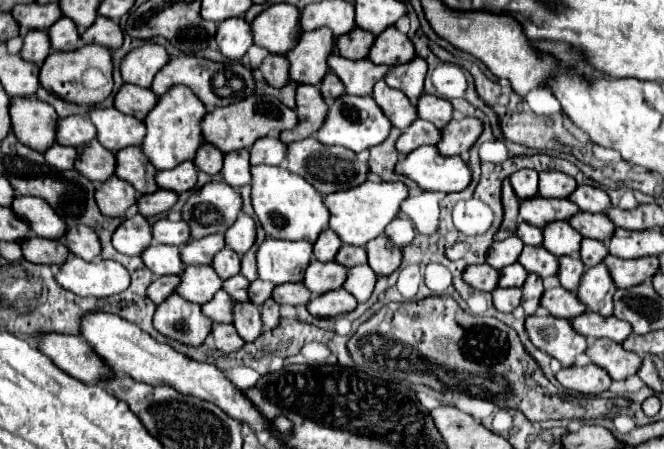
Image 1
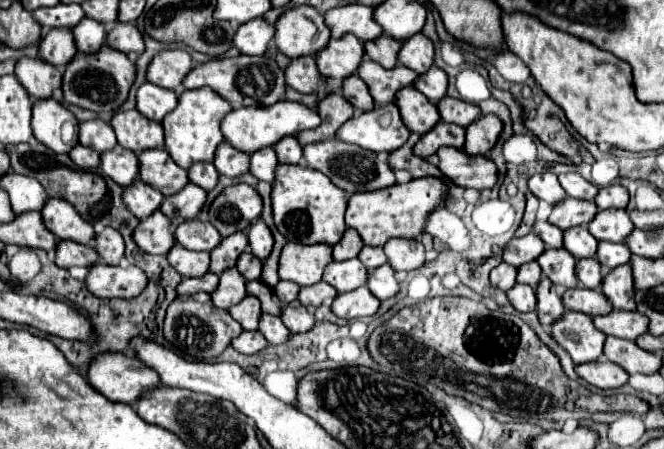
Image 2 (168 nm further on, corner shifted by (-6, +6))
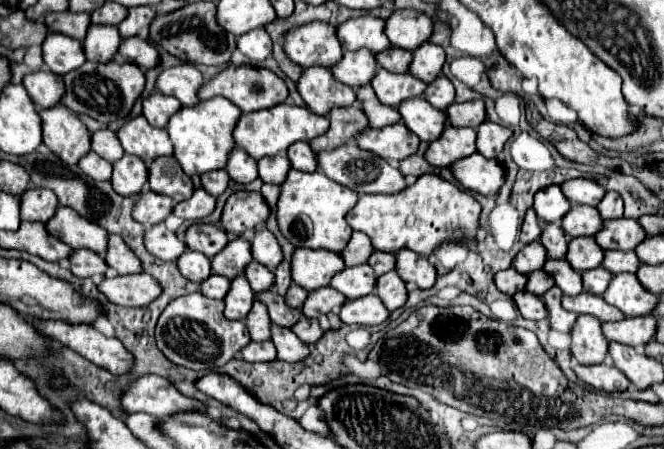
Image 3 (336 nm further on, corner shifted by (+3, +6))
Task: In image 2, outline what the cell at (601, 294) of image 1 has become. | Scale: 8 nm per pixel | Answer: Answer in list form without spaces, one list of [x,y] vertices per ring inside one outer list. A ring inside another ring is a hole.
[[[618,266],[610,270],[604,276],[602,282],[604,296],[612,302],[616,310],[636,310],[634,302],[634,278],[632,278],[632,266]],[[632,292],[632,294],[630,294]]]

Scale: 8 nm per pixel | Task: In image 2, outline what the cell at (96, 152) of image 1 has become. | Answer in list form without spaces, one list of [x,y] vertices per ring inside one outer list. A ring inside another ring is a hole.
[[[116,146],[114,150],[102,154],[102,172],[122,188],[128,188],[140,176],[138,154],[122,146]]]

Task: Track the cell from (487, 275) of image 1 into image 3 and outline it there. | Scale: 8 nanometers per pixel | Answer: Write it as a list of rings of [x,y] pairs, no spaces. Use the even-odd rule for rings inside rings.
[[[507,268],[507,270],[501,270],[495,274],[495,286],[505,292],[507,296],[513,296],[517,290],[523,290],[525,288],[525,282],[527,282],[527,276],[525,274],[519,274],[515,268]]]

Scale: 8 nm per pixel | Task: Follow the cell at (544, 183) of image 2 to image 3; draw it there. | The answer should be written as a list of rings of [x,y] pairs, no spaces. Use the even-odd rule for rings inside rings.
[[[553,184],[553,186],[547,186],[545,190],[537,190],[533,208],[537,216],[545,218],[547,222],[557,222],[567,214],[567,210],[571,208],[571,202],[563,196],[561,188]]]

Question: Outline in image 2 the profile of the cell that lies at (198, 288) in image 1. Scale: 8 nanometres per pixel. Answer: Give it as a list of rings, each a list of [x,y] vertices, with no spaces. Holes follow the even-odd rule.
[[[230,268],[220,274],[218,292],[214,292],[212,302],[214,302],[214,306],[228,310],[230,306],[242,302],[242,298],[246,298],[246,296],[248,296],[246,280],[242,278],[242,274],[236,268]]]

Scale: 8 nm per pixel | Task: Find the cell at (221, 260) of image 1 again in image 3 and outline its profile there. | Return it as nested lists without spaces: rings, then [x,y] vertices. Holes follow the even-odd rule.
[[[249,262],[249,266],[245,266],[245,278],[255,292],[269,290],[273,286],[273,274],[259,262]]]

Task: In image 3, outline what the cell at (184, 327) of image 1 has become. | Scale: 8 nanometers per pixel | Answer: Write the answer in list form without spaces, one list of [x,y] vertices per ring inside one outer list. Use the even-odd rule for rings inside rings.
[[[187,294],[181,296],[163,310],[159,316],[155,338],[159,350],[177,366],[185,366],[191,370],[211,372],[227,364],[245,344],[251,342],[249,332],[241,320],[227,320],[223,316],[223,302],[205,298],[203,294]]]

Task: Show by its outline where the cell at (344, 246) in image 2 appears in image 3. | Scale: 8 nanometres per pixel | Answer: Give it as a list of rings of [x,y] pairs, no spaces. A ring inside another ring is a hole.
[[[353,232],[351,240],[347,242],[345,250],[341,252],[341,258],[345,262],[345,266],[357,266],[357,264],[365,264],[367,258],[371,256],[373,246],[369,242],[369,238],[361,232]]]

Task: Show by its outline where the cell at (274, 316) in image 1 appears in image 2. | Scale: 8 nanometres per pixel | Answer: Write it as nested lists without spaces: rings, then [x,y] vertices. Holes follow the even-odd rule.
[[[292,302],[286,306],[286,314],[282,314],[282,320],[286,322],[286,328],[292,334],[302,334],[314,328],[314,314],[310,314],[300,302]]]

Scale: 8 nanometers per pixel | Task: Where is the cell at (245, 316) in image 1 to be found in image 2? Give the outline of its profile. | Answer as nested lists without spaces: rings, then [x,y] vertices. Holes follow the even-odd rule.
[[[264,314],[262,316],[262,322],[260,322],[260,332],[264,334],[264,338],[278,346],[278,344],[286,344],[290,340],[290,330],[284,326],[284,322],[280,318],[274,318],[270,314]]]

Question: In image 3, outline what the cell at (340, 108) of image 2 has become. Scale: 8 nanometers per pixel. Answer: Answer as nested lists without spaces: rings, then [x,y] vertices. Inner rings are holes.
[[[335,106],[329,114],[329,130],[325,134],[321,134],[321,138],[313,138],[313,142],[309,142],[309,146],[315,152],[323,152],[323,150],[331,150],[335,146],[341,146],[349,140],[353,140],[355,134],[359,134],[363,128],[367,128],[367,118],[361,110],[361,106],[347,106],[347,108],[339,108]]]

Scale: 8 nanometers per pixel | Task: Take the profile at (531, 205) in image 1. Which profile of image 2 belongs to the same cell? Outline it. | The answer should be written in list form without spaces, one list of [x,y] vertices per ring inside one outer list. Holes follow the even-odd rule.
[[[566,198],[566,202],[560,202],[552,208],[550,222],[562,230],[568,230],[572,226],[588,226],[596,214],[598,206],[594,202],[578,202],[574,198]]]

